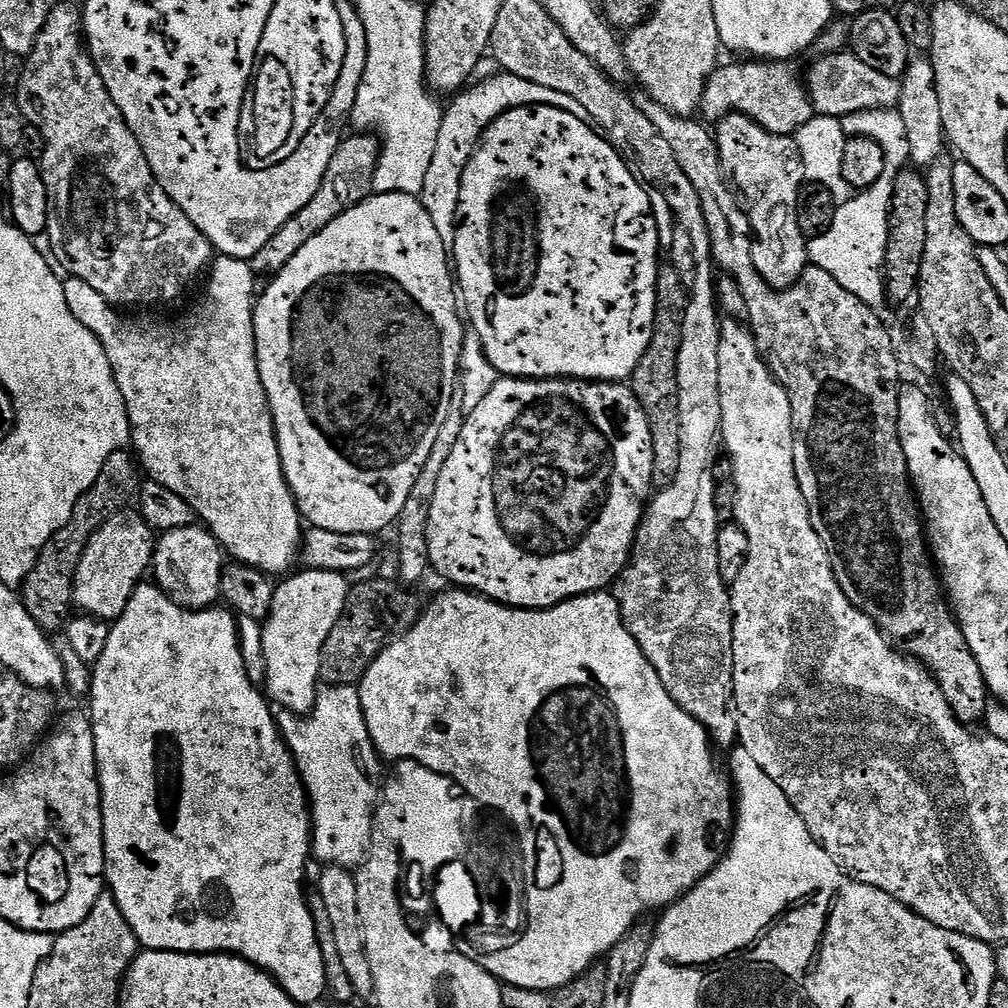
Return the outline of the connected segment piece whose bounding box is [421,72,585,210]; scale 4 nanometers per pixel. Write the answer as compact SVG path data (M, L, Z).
M499 72L494 77L473 83L470 87L463 89L453 100L455 101L450 108L443 111L444 116L439 126L438 139L435 142L434 157L430 160L430 167L426 172L421 192L421 197L427 207L432 210L436 209L440 200L449 205L455 199L459 192L461 174L473 150L479 144L480 133L504 112L514 108L532 107L536 104L564 109L579 117L585 115L584 108L569 95L505 72Z

